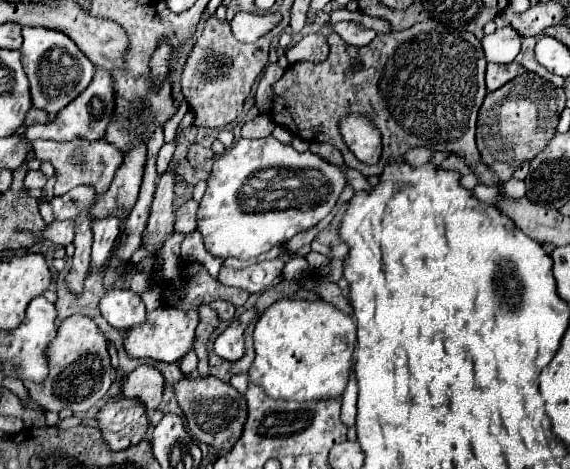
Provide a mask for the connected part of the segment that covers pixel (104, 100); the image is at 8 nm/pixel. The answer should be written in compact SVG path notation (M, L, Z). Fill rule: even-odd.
M97 68L95 72L95 80L87 86L85 92L81 92L67 108L63 108L63 112L57 114L55 124L35 124L29 126L21 136L29 142L43 138L43 140L55 140L55 142L71 142L71 140L103 140L107 124L111 122L115 112L115 88L113 88L113 76L109 72L103 72L101 68Z

